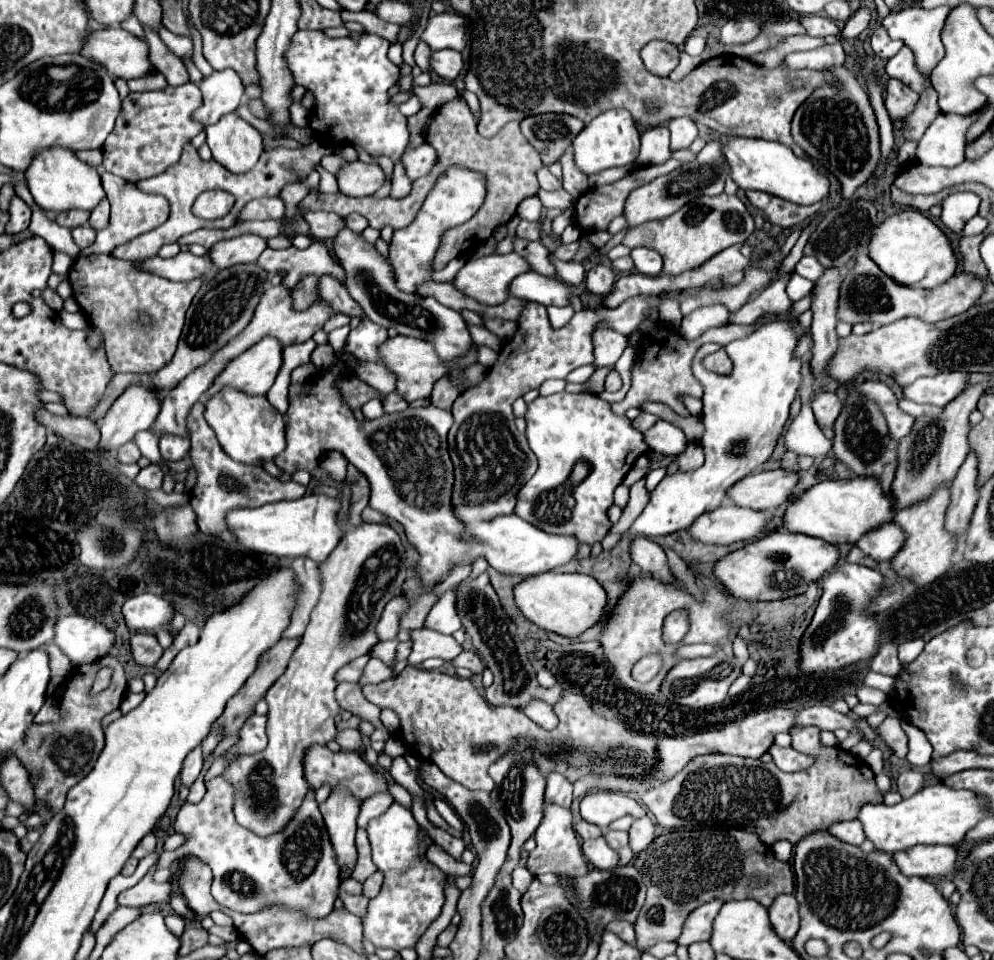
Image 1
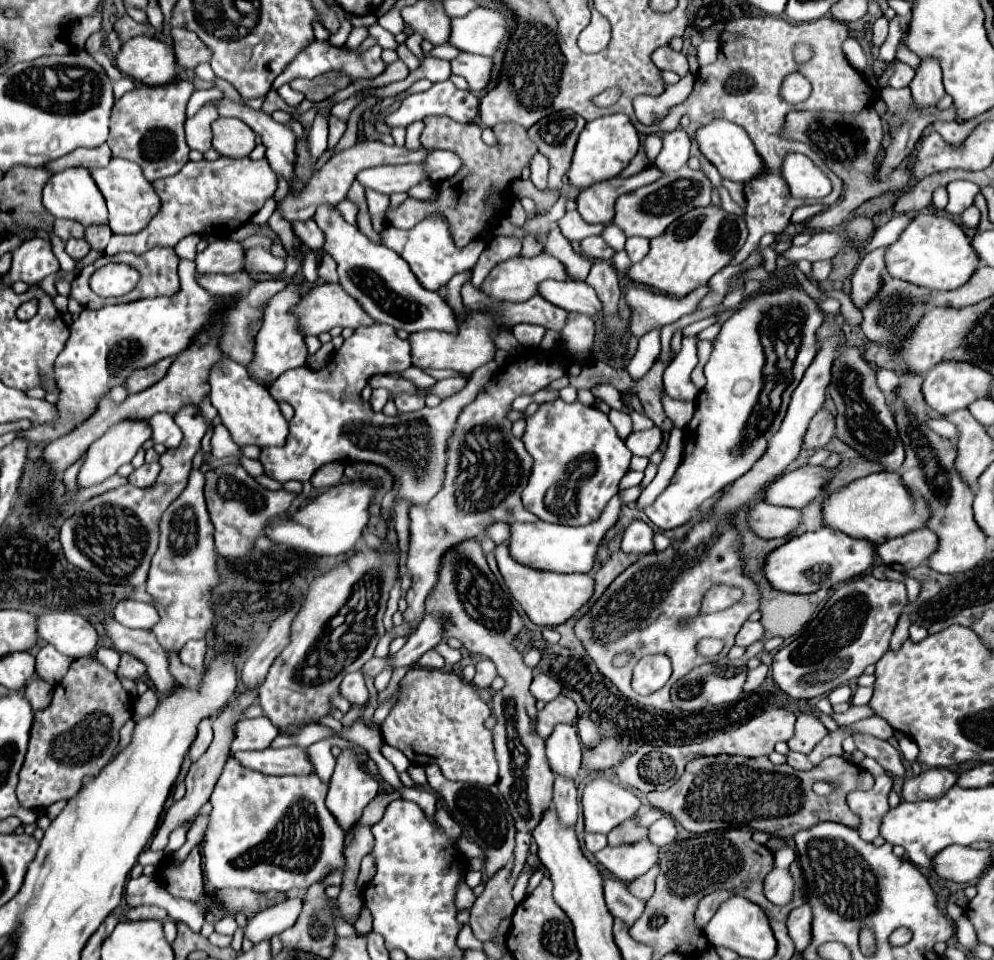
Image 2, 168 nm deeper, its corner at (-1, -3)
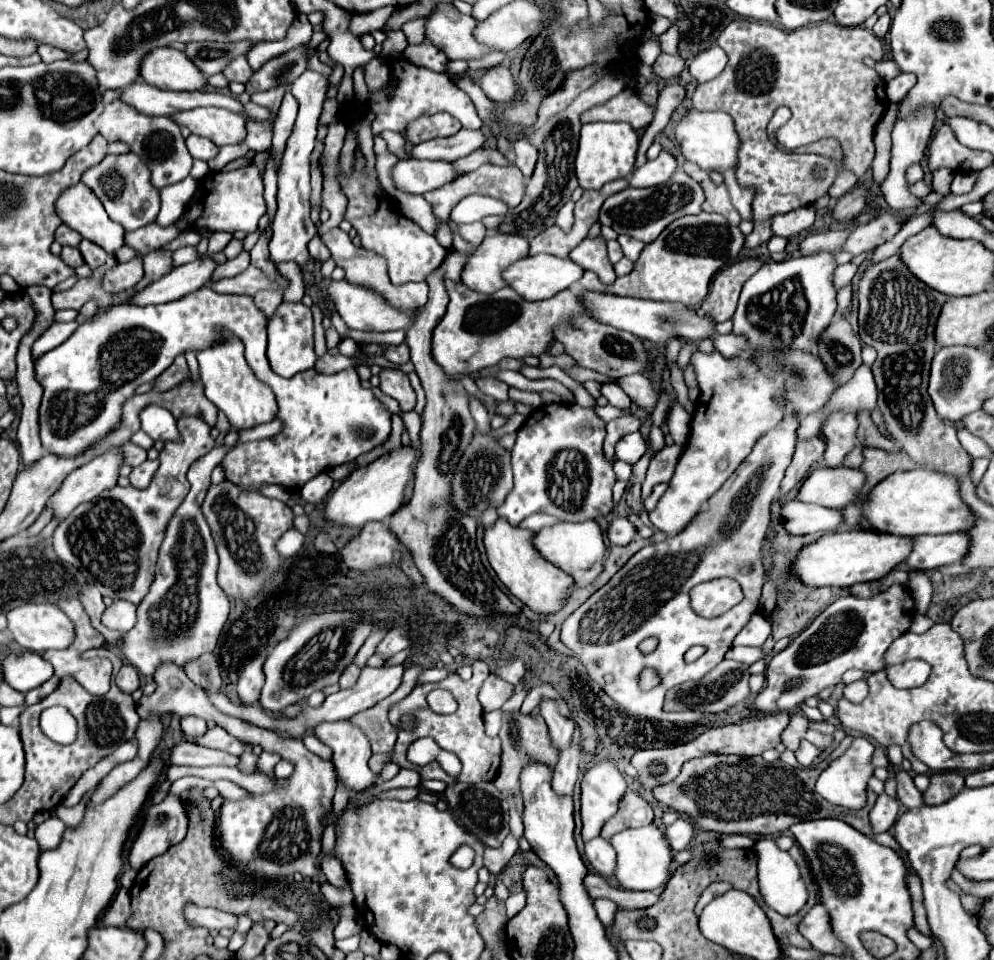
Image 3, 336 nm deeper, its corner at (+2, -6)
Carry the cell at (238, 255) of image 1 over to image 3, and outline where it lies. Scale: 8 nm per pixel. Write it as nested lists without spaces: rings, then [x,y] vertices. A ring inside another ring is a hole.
[[[210,258],[194,260],[190,264],[178,266],[166,276],[162,276],[160,280],[154,280],[150,286],[134,294],[128,300],[128,304],[150,306],[150,304],[166,304],[166,302],[180,300],[186,294],[192,294],[198,288],[202,288],[212,276],[214,268],[216,268],[216,262]]]

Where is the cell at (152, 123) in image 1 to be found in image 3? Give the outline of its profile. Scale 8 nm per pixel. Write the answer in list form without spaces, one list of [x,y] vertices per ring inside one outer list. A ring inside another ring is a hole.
[[[114,100],[96,118],[94,126],[108,142],[122,140],[122,142],[130,144],[132,152],[136,152],[140,158],[144,158],[146,166],[150,168],[152,184],[156,188],[166,188],[170,184],[176,184],[190,174],[192,156],[190,156],[190,152],[184,144],[184,138],[180,134],[178,124],[172,122],[170,118],[166,118],[166,116],[146,116],[146,114],[132,110],[132,106],[120,102],[120,100]]]

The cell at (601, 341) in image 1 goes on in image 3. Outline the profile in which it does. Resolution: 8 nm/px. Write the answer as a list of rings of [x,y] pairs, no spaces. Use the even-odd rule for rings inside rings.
[[[602,236],[596,238],[584,238],[572,252],[570,258],[574,262],[578,262],[580,266],[584,266],[586,270],[592,270],[600,276],[600,280],[604,284],[612,284],[616,280],[614,268],[608,260],[608,252],[606,252],[606,240]]]

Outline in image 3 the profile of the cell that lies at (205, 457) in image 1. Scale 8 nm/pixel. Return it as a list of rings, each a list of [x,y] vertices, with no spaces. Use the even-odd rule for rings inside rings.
[[[224,480],[216,486],[210,486],[202,504],[202,514],[212,530],[212,538],[220,556],[220,588],[226,592],[226,596],[238,600],[250,600],[258,596],[262,586],[278,572],[282,564],[276,542],[294,526],[292,508],[280,500],[268,500],[262,494],[242,492],[238,486]]]

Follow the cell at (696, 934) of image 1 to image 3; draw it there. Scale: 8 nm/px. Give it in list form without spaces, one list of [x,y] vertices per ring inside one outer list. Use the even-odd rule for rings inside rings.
[[[712,882],[712,884],[702,892],[702,896],[700,896],[698,904],[696,904],[696,914],[700,914],[702,908],[704,908],[712,898],[716,898],[716,896],[720,896],[720,894],[724,894],[724,892],[728,892],[730,888],[732,888],[730,882]]]

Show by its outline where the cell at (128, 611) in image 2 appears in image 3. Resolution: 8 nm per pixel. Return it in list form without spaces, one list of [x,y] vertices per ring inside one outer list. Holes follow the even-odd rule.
[[[126,600],[112,602],[104,612],[102,624],[106,628],[118,630],[118,632],[132,630],[136,624],[136,606],[132,602],[126,602]]]

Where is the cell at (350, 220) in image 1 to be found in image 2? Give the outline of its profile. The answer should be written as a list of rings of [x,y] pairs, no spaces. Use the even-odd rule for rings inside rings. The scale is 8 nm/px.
[[[345,199],[335,206],[335,208],[343,215],[344,219],[351,223],[357,223],[358,207],[353,202]]]

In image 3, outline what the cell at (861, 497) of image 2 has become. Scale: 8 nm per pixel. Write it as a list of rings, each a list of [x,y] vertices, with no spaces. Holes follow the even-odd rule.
[[[916,468],[910,472],[894,472],[882,480],[868,496],[864,504],[864,516],[870,528],[896,534],[896,536],[920,536],[920,534],[950,534],[966,532],[974,526],[974,514],[960,496],[960,480],[952,474],[936,472],[932,468]]]

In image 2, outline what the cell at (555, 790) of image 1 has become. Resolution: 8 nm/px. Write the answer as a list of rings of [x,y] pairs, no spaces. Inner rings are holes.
[[[557,725],[551,737],[547,739],[547,761],[555,775],[565,779],[577,779],[581,769],[581,749],[583,743],[579,739],[575,725]]]

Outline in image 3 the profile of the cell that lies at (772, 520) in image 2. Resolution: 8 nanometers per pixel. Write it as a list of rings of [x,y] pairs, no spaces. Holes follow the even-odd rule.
[[[800,500],[786,502],[782,506],[784,528],[790,534],[814,534],[814,532],[836,532],[844,522],[840,510],[808,504]]]

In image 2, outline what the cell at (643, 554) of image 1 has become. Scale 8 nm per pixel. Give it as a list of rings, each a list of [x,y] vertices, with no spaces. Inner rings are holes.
[[[633,521],[625,533],[623,533],[623,541],[621,541],[621,551],[623,553],[635,553],[635,555],[647,555],[651,551],[655,551],[653,545],[653,529],[643,523],[643,521]]]

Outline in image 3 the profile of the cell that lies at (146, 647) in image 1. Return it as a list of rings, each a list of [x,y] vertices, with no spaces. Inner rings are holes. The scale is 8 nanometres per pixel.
[[[124,664],[116,676],[116,684],[122,692],[126,694],[132,694],[134,690],[140,688],[140,676],[138,676],[138,670],[134,666],[128,666]]]

